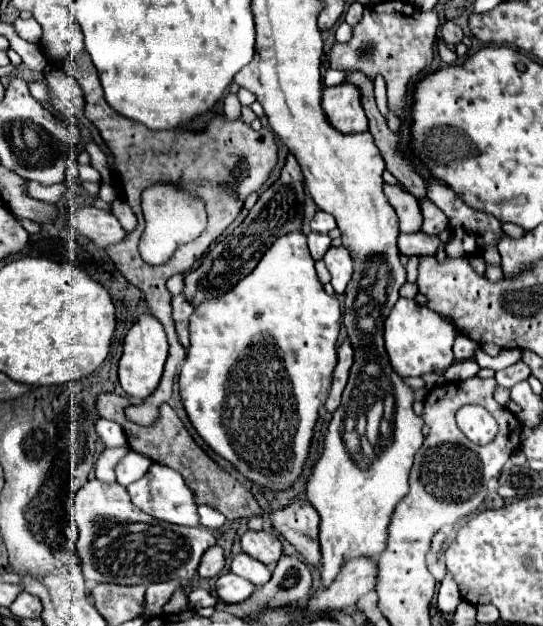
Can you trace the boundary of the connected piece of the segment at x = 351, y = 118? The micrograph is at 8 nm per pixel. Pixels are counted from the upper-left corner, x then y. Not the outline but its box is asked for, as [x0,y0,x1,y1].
[322,83,368,135]

